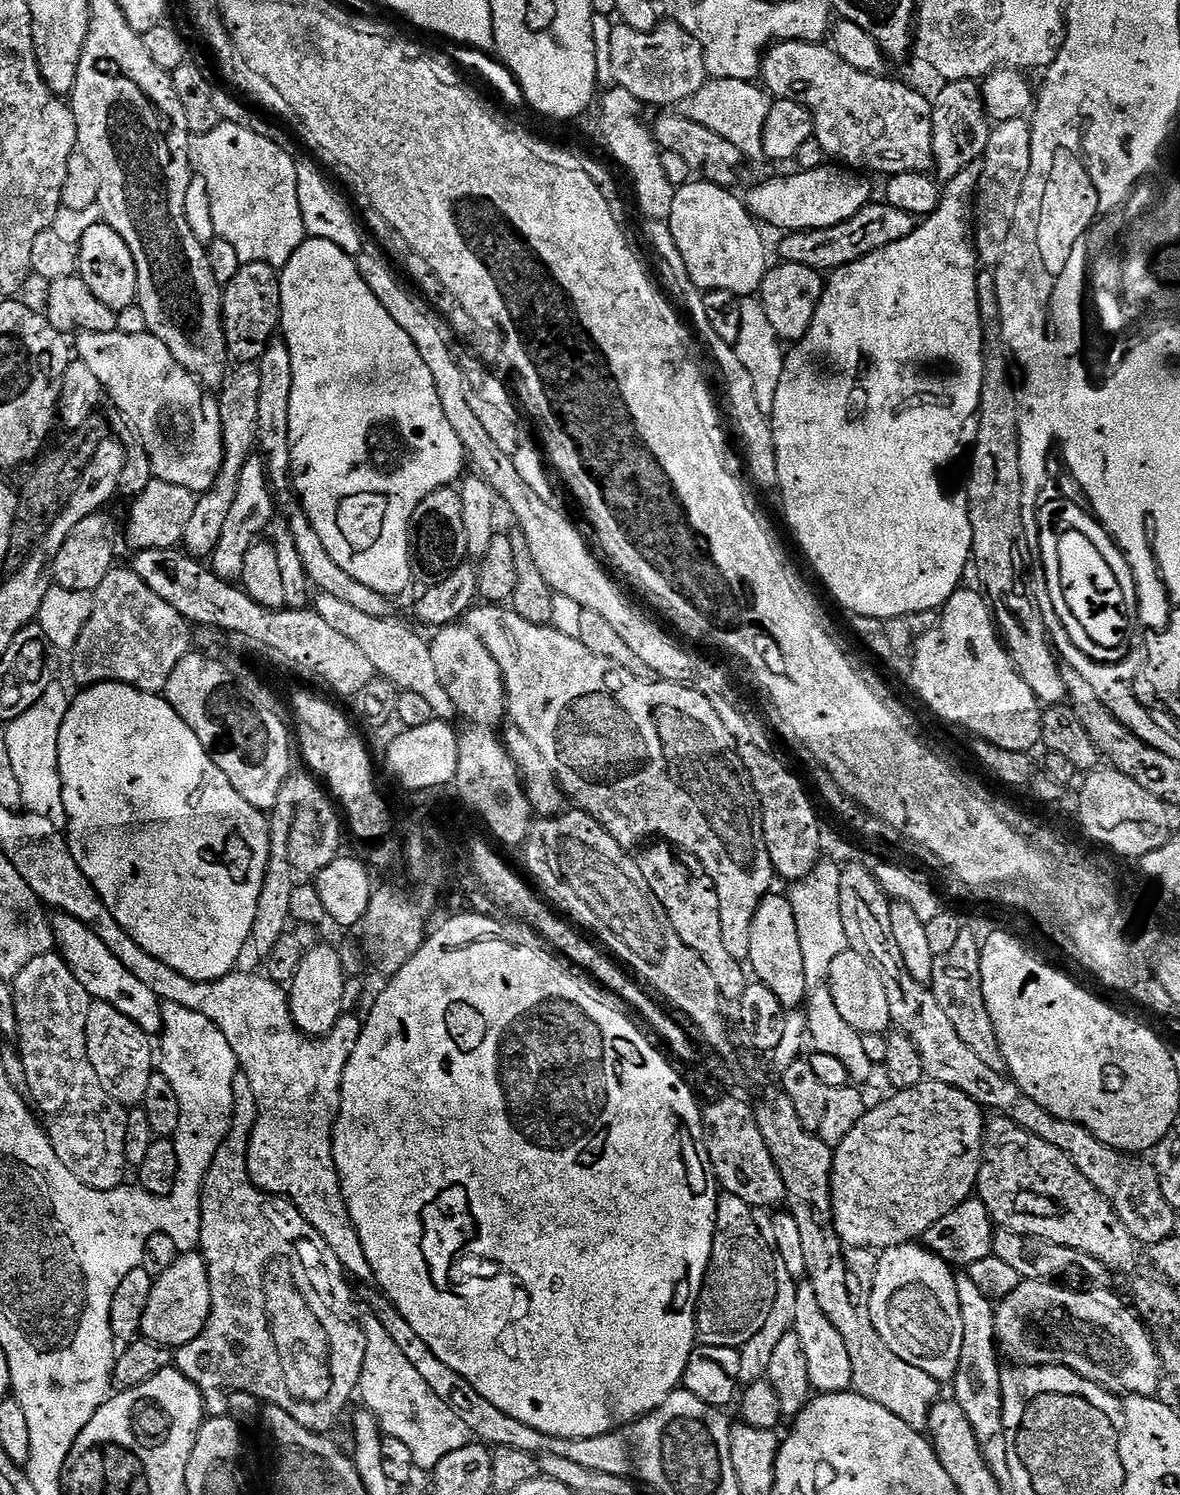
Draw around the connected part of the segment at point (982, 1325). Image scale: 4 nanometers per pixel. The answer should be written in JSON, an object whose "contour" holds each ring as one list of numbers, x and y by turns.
{"contour":[[968,1274,957,1277,959,1301,962,1302,962,1318,965,1327,963,1348,954,1380,954,1401,962,1406,987,1465,992,1462,992,1430,1003,1432,1004,1394,1002,1375,996,1370,996,1308,989,1296,983,1294,976,1279]]}

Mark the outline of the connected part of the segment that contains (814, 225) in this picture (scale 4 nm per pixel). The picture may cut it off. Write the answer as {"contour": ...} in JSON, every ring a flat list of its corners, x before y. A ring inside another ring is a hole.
{"contour":[[842,166,830,167,795,172,792,176,780,176,754,187,746,195,750,213,759,221,768,222,782,230,781,232,816,231,832,228,849,220,871,203,872,186,862,177,865,175,857,171]]}

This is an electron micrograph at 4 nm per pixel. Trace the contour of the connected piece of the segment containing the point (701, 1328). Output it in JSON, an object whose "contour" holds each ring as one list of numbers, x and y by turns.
{"contour":[[728,1198,723,1201,722,1212,710,1275,698,1308,698,1336,712,1348,740,1350,766,1326,788,1272,776,1245,773,1221,767,1220,763,1211,742,1200]]}

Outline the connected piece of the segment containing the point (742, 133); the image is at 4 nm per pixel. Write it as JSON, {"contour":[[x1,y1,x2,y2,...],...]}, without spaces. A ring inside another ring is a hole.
{"contour":[[709,79,698,94,684,101,682,112,694,124,700,124,704,129,714,130,723,140,731,144,739,144,745,153,761,151,765,139,765,124,770,107,770,96,763,87,747,80,713,80],[728,92,732,92,732,104,740,104,740,108,732,108,728,112]]}

